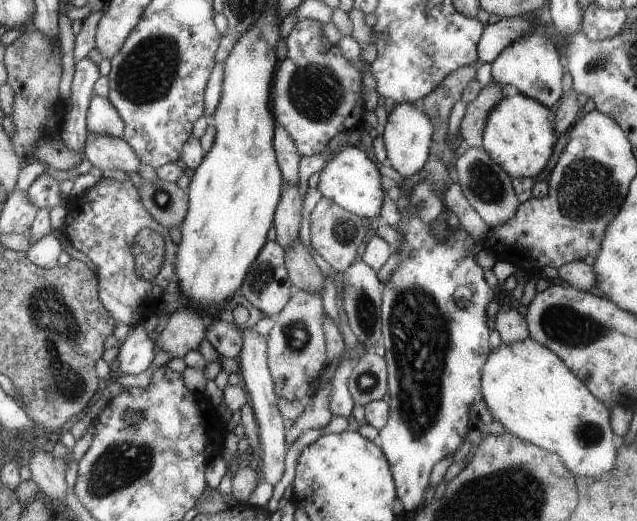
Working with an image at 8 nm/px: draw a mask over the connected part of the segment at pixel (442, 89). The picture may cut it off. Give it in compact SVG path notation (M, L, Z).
M469 64L456 68L427 95L421 98L421 108L428 114L432 122L432 144L428 148L428 156L437 156L453 171L453 163L456 156L453 150L445 142L447 118L451 107L460 100L463 89L475 78L477 66Z

